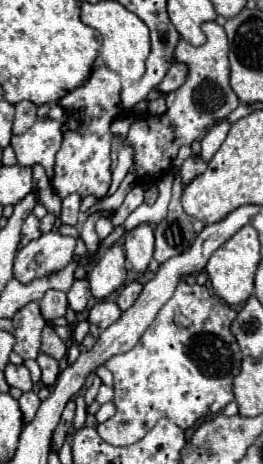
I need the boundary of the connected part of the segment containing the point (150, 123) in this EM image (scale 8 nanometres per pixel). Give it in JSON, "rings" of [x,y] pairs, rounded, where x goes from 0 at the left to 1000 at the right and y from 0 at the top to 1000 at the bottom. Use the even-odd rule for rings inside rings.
{"rings":[[[787,45],[772,54],[772,71],[787,75],[787,93],[764,101],[734,101],[711,88],[681,88],[665,106],[665,131],[688,131],[719,144],[711,175],[658,200],[627,209],[635,218],[635,244],[612,252],[544,248],[521,252],[506,274],[490,278],[490,291],[468,313],[513,317],[513,356],[521,356],[521,381],[574,381],[605,386],[620,381],[673,338],[673,325],[688,313],[726,313],[741,300],[772,300],[787,287],[787,274],[817,265],[817,256],[856,256],[901,226],[909,213],[871,188],[871,127],[863,127],[863,75],[840,54],[817,45]]]}

